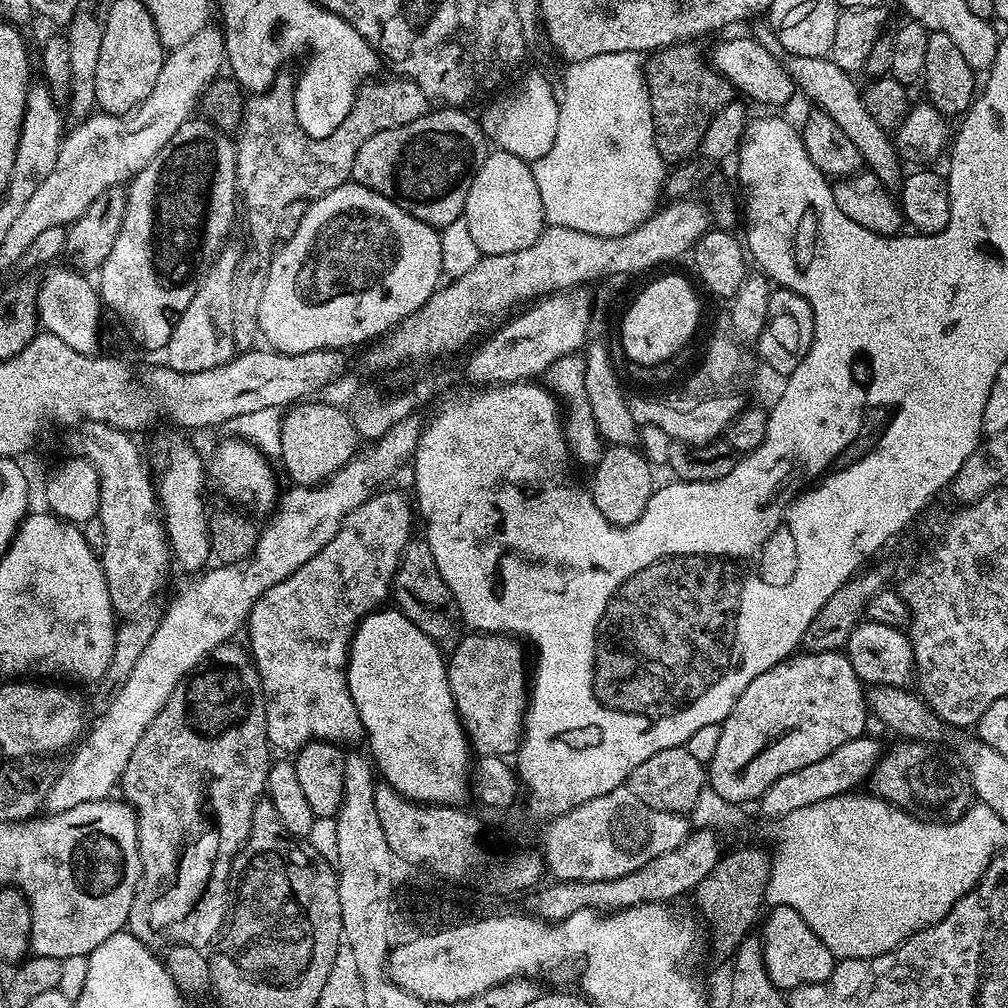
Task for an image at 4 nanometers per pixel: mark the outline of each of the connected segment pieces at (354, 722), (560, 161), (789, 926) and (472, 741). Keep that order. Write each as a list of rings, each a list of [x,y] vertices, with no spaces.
[[[400,490],[384,491],[377,491],[349,513],[337,533],[309,561],[258,597],[248,615],[247,647],[264,692],[268,742],[277,753],[295,754],[311,740],[356,746],[359,740],[361,743],[365,739],[362,718],[348,689],[348,645],[352,643],[357,624],[369,612],[377,611],[385,603],[384,599],[389,599],[396,567],[400,565],[405,546],[414,536],[414,508],[410,500],[408,505],[404,497],[407,495]]]
[[[638,52],[598,54],[598,58],[574,60],[564,72],[564,92],[559,97],[558,134],[550,154],[531,161],[549,225],[582,230],[599,236],[621,236],[643,224],[657,211],[666,179],[666,165],[658,154],[652,103],[648,97],[646,60]]]
[[[775,906],[768,917],[765,915],[764,932],[764,965],[773,984],[781,990],[800,988],[804,984],[817,984],[830,978],[834,967],[834,957],[827,946],[806,926],[802,914],[798,910],[790,910],[790,906]]]
[[[473,631],[468,635],[446,660],[456,712],[469,745],[475,751],[477,748],[481,757],[511,757],[520,747],[524,713],[530,699],[530,672],[524,669],[525,645],[519,639],[499,632]]]

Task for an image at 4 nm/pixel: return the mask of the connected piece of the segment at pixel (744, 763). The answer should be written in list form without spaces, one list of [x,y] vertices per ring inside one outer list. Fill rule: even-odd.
[[[840,650],[793,654],[766,670],[766,674],[758,674],[758,678],[742,690],[738,702],[734,702],[730,714],[724,719],[718,750],[714,750],[714,758],[706,765],[707,783],[728,803],[743,806],[747,800],[759,801],[778,778],[794,774],[802,770],[802,766],[810,766],[810,762],[834,754],[838,746],[865,735],[864,727],[870,712],[865,695],[856,692],[856,686],[858,679],[854,667]]]

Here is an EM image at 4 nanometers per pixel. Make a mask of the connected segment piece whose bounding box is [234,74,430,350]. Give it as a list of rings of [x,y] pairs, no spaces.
[[[285,74],[277,75],[276,79],[264,89],[249,95],[242,104],[242,115],[236,146],[236,186],[239,199],[242,201],[244,220],[248,223],[248,245],[243,245],[238,270],[234,274],[234,342],[237,349],[248,350],[257,343],[260,336],[258,322],[258,306],[262,306],[262,294],[266,290],[266,274],[270,274],[270,262],[274,255],[274,237],[278,218],[282,210],[290,202],[307,200],[309,202],[324,196],[330,190],[349,183],[354,166],[354,158],[358,158],[358,150],[362,150],[362,142],[366,138],[374,138],[382,130],[390,130],[394,126],[406,126],[406,122],[414,122],[414,118],[422,118],[430,110],[430,97],[413,82],[403,78],[396,80],[380,80],[372,78],[361,84],[356,91],[356,100],[352,103],[350,114],[342,118],[338,130],[326,138],[314,138],[302,130],[294,110],[294,93],[296,86],[293,77]]]

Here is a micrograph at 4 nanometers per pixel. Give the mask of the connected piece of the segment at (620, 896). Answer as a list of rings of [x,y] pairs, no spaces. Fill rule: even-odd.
[[[711,828],[689,831],[688,837],[674,850],[646,862],[646,866],[642,866],[622,878],[603,880],[602,882],[562,880],[551,882],[552,884],[545,883],[535,893],[537,896],[532,900],[531,915],[541,920],[555,922],[570,918],[570,914],[583,908],[607,914],[617,912],[619,908],[629,908],[639,904],[672,902],[675,896],[684,896],[687,892],[688,895],[695,893],[698,882],[702,882],[702,878],[706,878],[706,874],[710,874],[710,870],[714,870],[714,866],[720,861],[722,847],[720,848],[720,840],[716,836],[719,835]]]

